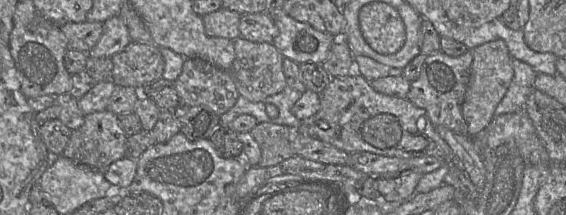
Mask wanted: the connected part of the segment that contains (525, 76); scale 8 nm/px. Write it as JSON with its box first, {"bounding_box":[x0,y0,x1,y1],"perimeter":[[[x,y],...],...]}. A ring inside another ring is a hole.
{"bounding_box":[495,58,537,116],"perimeter":[[[515,58],[511,61],[514,76],[508,90],[495,110],[495,116],[524,111],[525,102],[535,89],[537,72],[528,64]]]}

